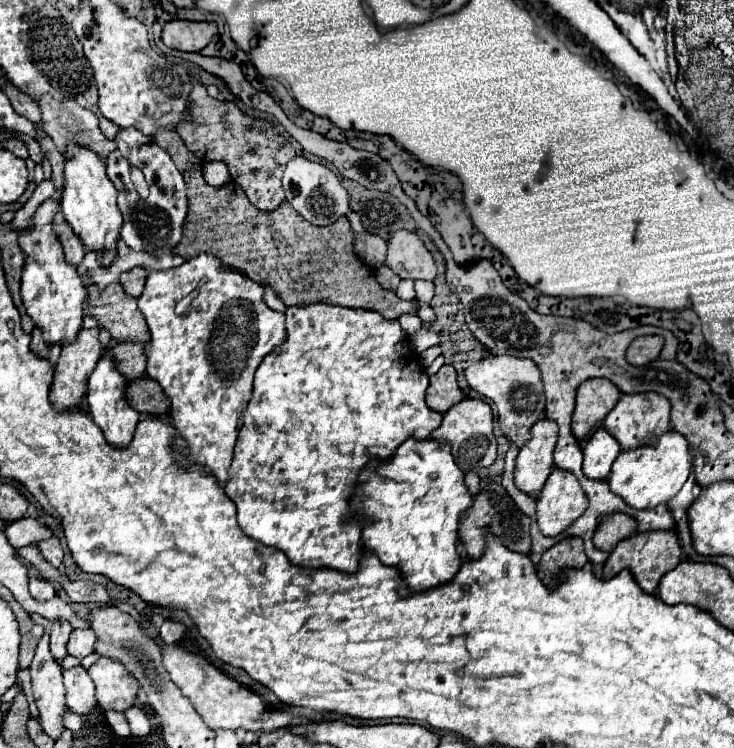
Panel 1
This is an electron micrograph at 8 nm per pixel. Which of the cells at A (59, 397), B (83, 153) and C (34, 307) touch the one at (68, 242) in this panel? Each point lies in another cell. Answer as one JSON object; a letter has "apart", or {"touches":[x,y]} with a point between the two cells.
{"A":"apart","B":{"touches":[76,234]},"C":{"touches":[62,247]}}

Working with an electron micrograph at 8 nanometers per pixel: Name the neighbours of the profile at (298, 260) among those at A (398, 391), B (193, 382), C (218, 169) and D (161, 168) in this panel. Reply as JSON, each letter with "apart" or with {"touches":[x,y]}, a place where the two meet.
{"A":{"touches":[346,307]},"B":{"touches":[228,266]},"C":{"touches":[208,183]},"D":{"touches":[184,184]}}

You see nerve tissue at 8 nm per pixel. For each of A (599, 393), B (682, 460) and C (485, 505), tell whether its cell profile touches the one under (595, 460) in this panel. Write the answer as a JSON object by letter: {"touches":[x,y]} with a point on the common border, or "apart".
{"A":{"touches":[592,433]},"B":{"touches":[612,464]},"C":"apart"}

